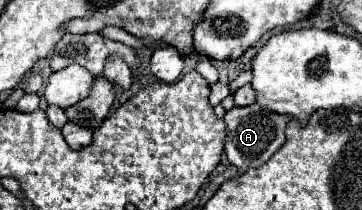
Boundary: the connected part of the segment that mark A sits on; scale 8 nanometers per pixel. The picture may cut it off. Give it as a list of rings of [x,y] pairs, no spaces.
[[[257,103],[247,107],[233,107],[225,113],[223,119],[227,123],[225,153],[229,157],[229,163],[235,165],[241,173],[245,173],[249,167],[261,167],[285,143],[285,125],[289,117],[271,113],[269,109],[263,109]]]

